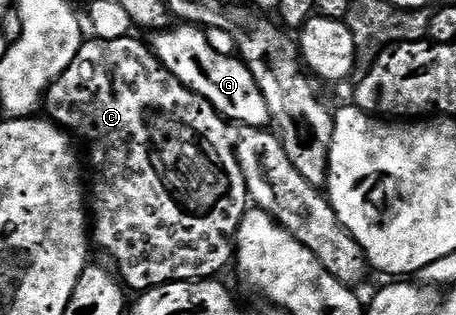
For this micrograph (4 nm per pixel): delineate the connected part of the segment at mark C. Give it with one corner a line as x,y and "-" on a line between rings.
130,34
114,40
99,40
89,38
84,41
82,48
75,55
75,60
63,70
63,74
48,88
43,99
43,112
58,128
65,129
78,141
89,143
89,164
93,167
93,194
91,190
91,236
97,244
113,259
112,267
122,285
134,293
140,294
158,288
164,284
172,284
174,280
207,280
216,277
225,267
230,267
235,256
237,231
243,222
246,212
251,207
247,182
243,178
243,170
237,161
237,150
234,137
229,137
230,125
226,117
211,106
199,94
195,94
171,70
167,70
159,62
148,43
136,40
136,35

